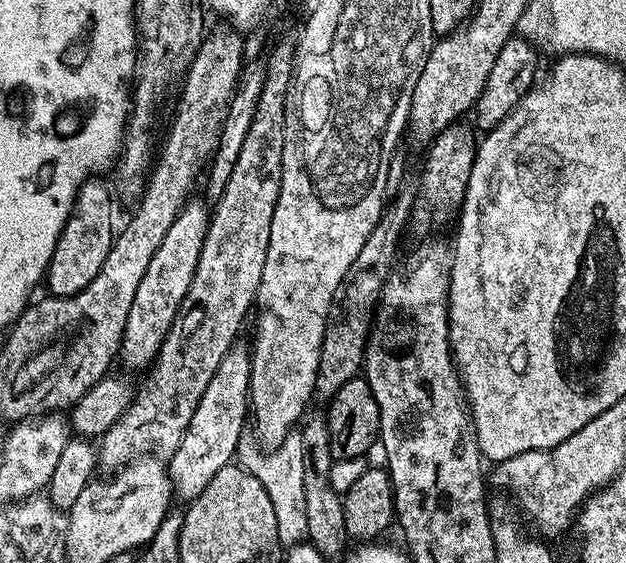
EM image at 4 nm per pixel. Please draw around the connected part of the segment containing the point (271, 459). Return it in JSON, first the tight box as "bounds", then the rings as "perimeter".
{"bounds":[237,431,308,538],"perimeter":[[[292,431],[282,438],[277,447],[269,451],[263,451],[253,440],[251,441],[242,439],[238,442],[237,460],[242,468],[256,475],[260,483],[264,483],[264,491],[268,491],[268,499],[272,499],[272,507],[276,511],[279,534],[295,533],[298,536],[295,538],[305,538],[308,531],[308,511],[304,495],[304,451],[301,436]]]}

